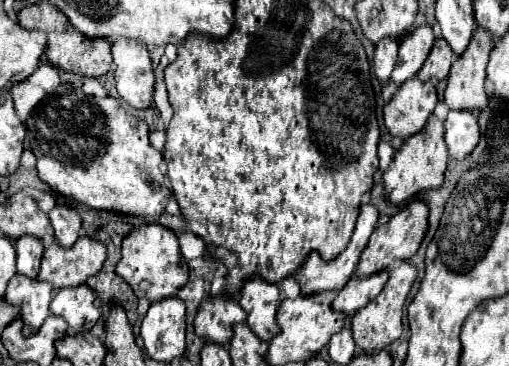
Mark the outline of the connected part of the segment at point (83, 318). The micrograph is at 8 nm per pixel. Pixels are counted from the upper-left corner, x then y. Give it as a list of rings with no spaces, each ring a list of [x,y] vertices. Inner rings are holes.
[[[83,284],[57,290],[51,302],[51,314],[61,316],[73,332],[87,332],[101,318],[101,308],[95,302],[95,292]]]

